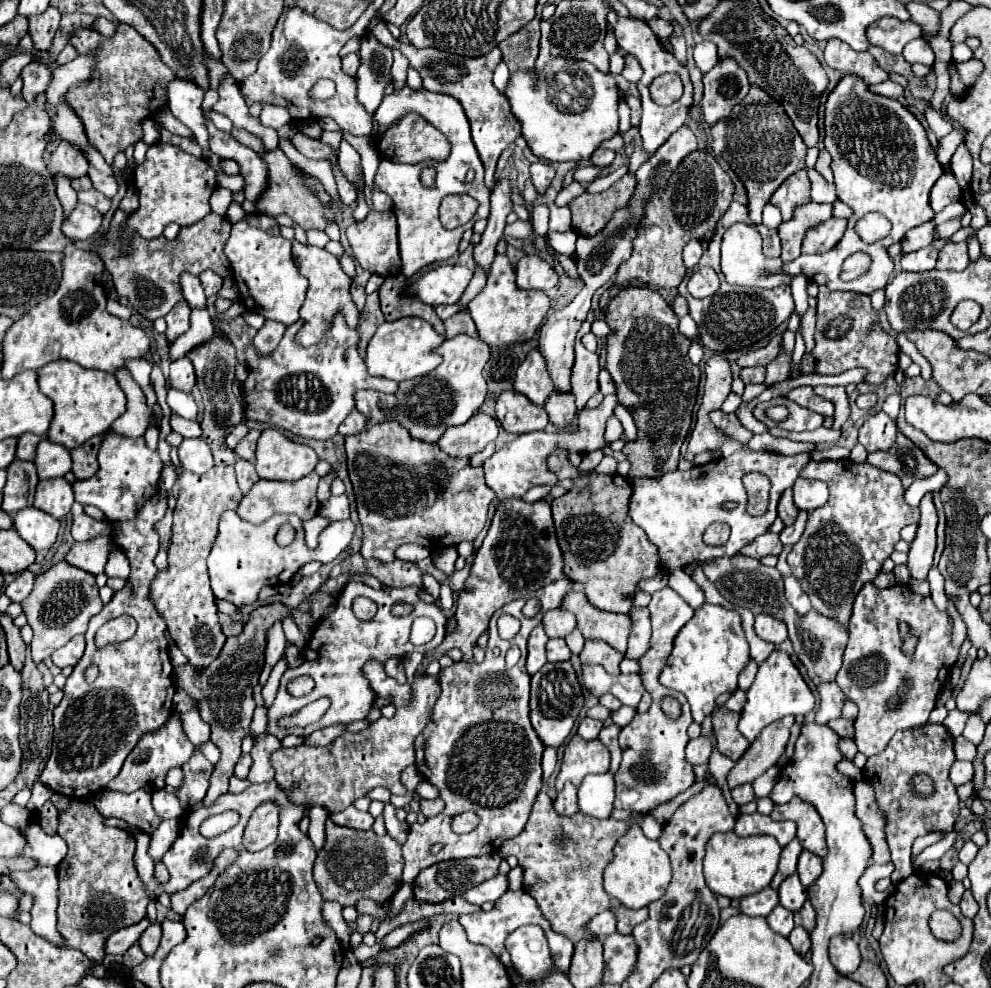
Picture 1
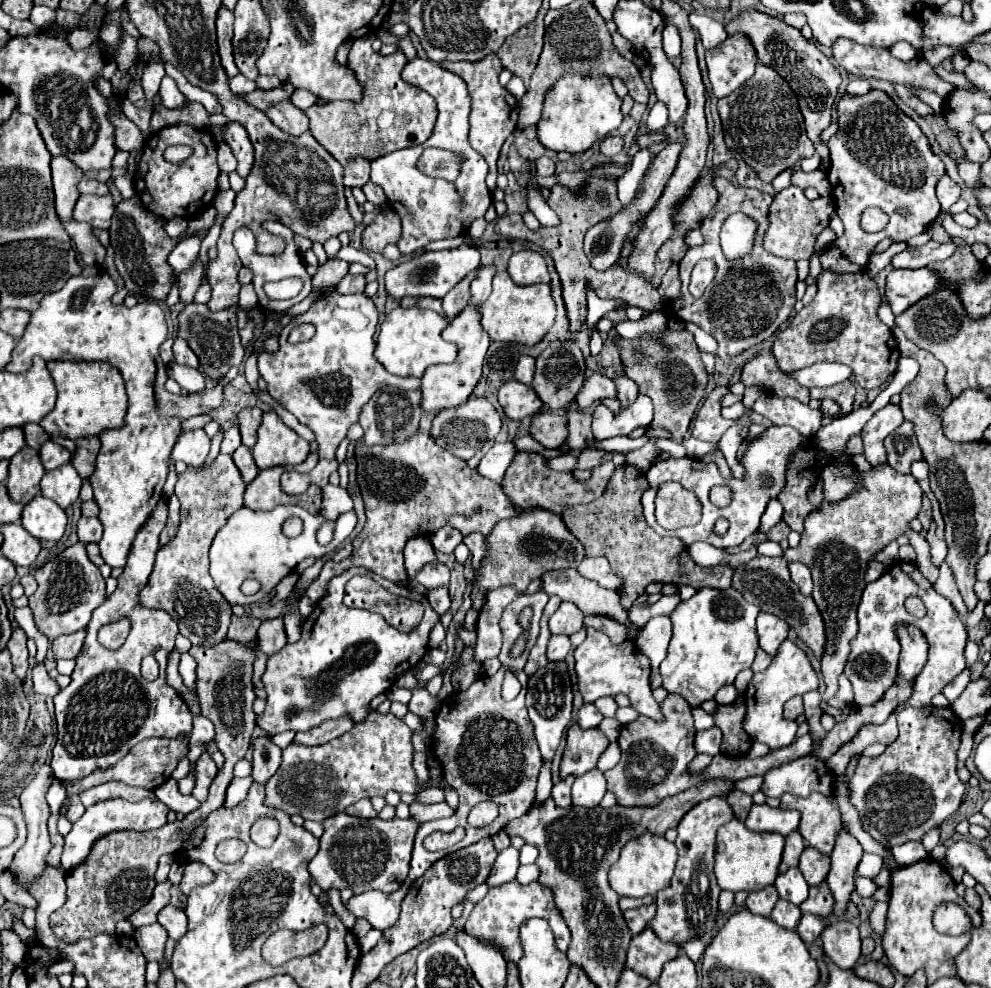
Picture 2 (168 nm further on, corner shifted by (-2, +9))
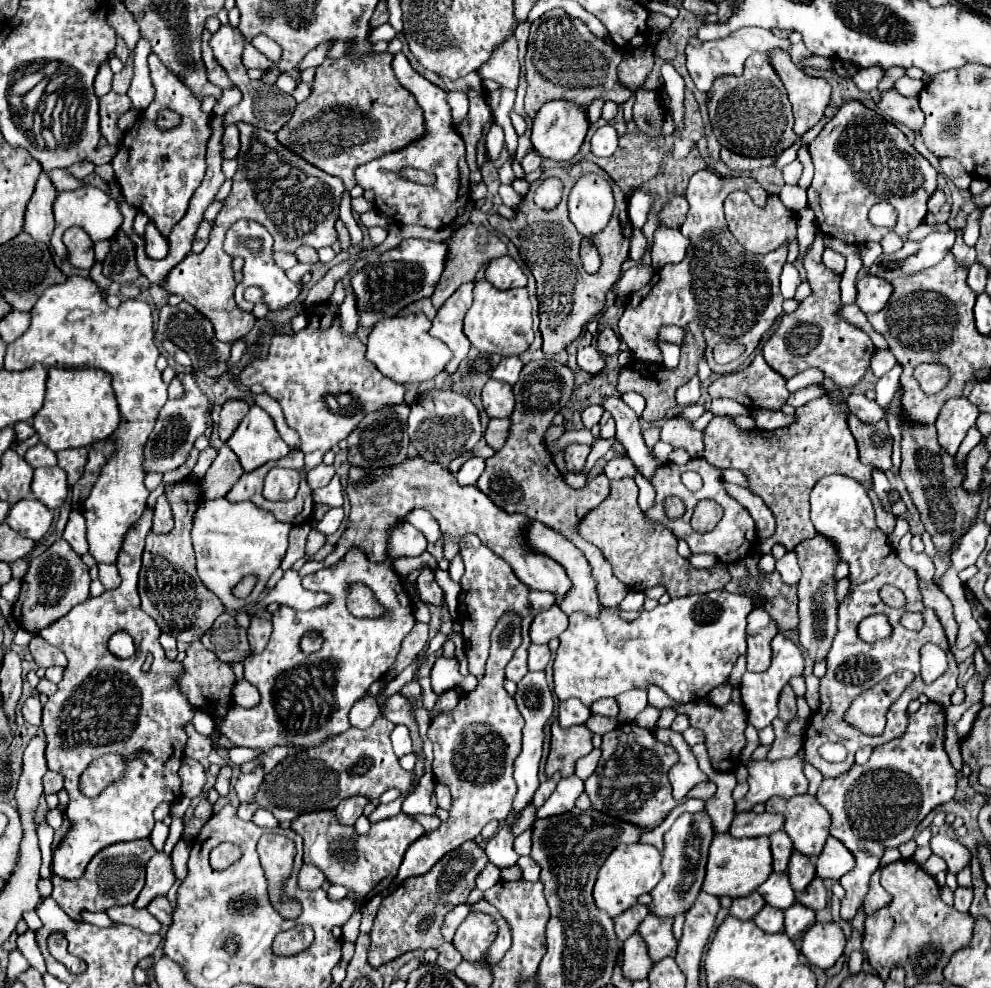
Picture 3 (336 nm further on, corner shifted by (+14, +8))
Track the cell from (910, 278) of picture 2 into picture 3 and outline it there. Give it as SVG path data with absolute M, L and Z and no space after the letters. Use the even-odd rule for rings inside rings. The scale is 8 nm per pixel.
M866 275L864 279L860 279L856 287L858 287L856 305L866 315L880 311L892 295L892 283L880 279L880 277L872 277L872 275Z

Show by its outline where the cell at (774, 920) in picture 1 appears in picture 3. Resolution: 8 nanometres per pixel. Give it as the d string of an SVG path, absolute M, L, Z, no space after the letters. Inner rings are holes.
M764 905L764 909L760 909L760 913L756 913L754 923L766 933L780 933L782 925L784 925L784 911L780 911L772 905Z

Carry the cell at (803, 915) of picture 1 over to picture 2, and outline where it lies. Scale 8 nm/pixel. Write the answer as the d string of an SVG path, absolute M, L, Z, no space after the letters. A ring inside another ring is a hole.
M826 882L820 886L812 886L808 900L804 904L800 904L802 912L812 912L812 914L818 914L822 918L828 918L832 908L834 908L834 896L832 896Z

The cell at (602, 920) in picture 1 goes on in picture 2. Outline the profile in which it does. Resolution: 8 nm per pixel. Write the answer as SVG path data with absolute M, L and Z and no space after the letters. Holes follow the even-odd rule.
M646 896L645 898L638 898L638 899L622 897L619 900L619 906L620 906L620 910L624 912L628 909L640 907L642 905L650 905L654 903L654 901L655 899L652 896Z

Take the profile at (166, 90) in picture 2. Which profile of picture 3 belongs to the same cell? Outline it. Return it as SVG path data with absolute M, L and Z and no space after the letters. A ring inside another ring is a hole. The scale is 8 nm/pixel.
M140 39L134 49L134 79L132 79L132 85L128 91L128 97L132 99L132 107L140 113L144 109L148 109L148 105L152 103L152 97L154 97L152 79L150 79L148 63L146 63L148 55L150 55L150 45L146 39L144 41Z

